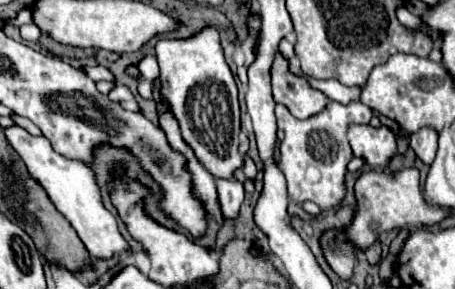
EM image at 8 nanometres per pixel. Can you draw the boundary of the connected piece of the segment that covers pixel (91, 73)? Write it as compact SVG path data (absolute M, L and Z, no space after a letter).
M100 65L82 67L82 71L84 71L92 81L114 81L114 75L112 75L106 67L100 67Z

